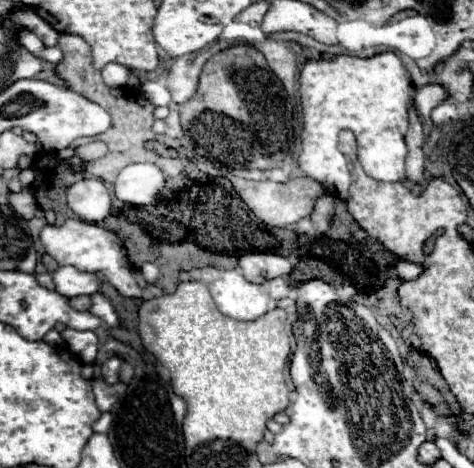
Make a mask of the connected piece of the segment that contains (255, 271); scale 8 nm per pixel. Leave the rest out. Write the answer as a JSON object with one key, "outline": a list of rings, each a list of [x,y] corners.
{"outline":[[[249,252],[239,258],[239,268],[249,282],[263,282],[275,276],[285,276],[293,270],[289,258],[273,252]]]}

